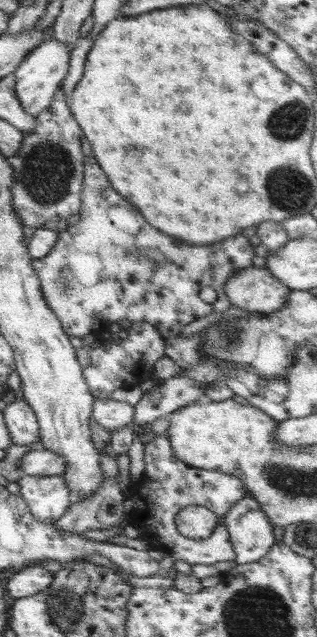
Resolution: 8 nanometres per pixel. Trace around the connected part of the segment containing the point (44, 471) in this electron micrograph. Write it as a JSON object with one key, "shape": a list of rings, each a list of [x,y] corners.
{"shape":[[[32,449],[22,457],[22,463],[22,473],[28,475],[64,475],[68,469],[68,459],[64,455],[46,449]]]}

